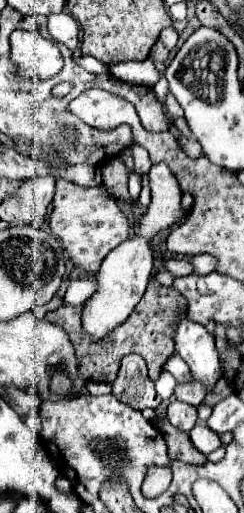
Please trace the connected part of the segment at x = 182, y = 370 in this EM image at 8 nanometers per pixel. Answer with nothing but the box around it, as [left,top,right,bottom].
[164,355,192,383]

